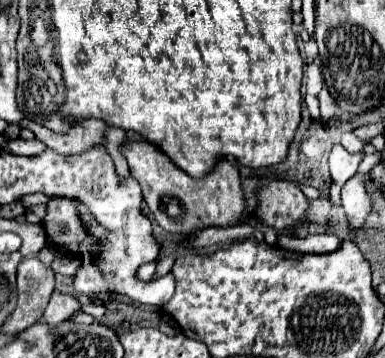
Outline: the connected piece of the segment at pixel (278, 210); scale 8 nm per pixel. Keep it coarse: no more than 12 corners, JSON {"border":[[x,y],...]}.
{"border":[[293,182],[259,190],[257,216],[275,230],[305,218],[307,198]]}

